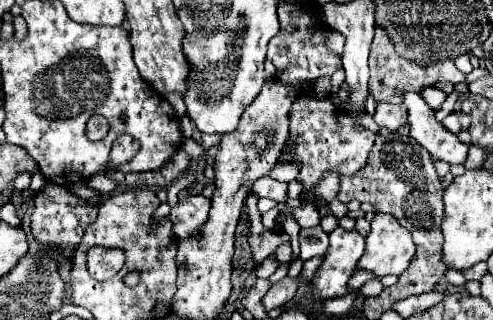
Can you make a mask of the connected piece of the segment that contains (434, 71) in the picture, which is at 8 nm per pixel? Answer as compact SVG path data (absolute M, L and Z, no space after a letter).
M376 25L376 35L370 47L370 95L376 103L402 103L402 93L406 91L422 91L424 87L432 87L436 81L448 81L459 84L465 81L466 75L459 71L454 61L442 61L428 67L420 67L418 63L410 63L394 51L386 31Z

